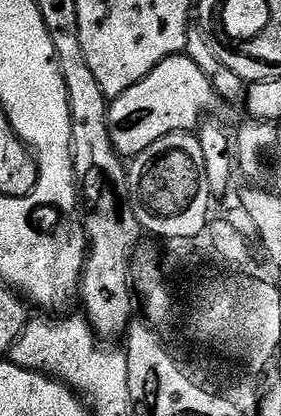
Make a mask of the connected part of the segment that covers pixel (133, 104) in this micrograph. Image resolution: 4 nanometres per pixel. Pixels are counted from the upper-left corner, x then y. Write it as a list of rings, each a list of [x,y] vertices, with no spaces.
[[[187,53],[171,55],[162,60],[141,83],[130,85],[126,93],[111,100],[108,108],[110,141],[120,156],[135,157],[162,137],[179,131],[195,132],[207,116],[204,114],[214,110],[216,103],[216,90],[191,57]]]

